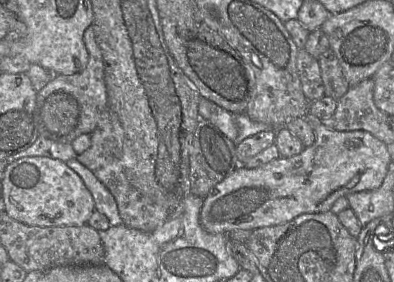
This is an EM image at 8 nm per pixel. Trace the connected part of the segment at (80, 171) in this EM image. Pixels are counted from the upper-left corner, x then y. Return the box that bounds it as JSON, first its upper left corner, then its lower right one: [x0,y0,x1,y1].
[66,159,123,226]

